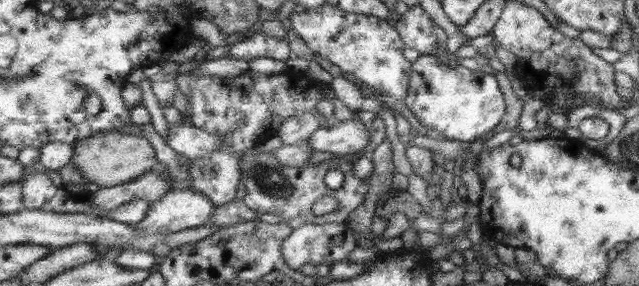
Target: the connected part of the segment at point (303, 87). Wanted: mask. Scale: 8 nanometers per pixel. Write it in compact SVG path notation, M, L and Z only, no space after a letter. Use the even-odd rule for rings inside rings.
M249 68L235 77L197 76L189 71L175 73L174 81L189 101L183 121L225 136L226 143L221 150L203 158L187 159L189 181L184 185L205 194L217 207L231 203L237 197L237 187L242 181L241 158L244 152L259 141L277 134L290 117L318 110L329 111L323 89L332 87L296 69L283 71L279 75L263 75Z

